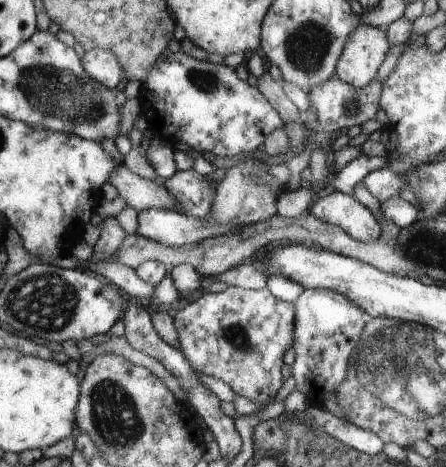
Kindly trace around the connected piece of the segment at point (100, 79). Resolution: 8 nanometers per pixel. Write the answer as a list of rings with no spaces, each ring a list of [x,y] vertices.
[[[93,48],[84,53],[86,72],[90,78],[94,78],[98,84],[106,88],[116,88],[123,86],[122,65],[118,62],[118,57],[110,50]]]

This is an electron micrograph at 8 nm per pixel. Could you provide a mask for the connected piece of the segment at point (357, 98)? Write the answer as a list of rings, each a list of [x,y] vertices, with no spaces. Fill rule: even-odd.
[[[339,77],[328,78],[326,82],[318,84],[316,88],[312,88],[307,93],[310,106],[306,112],[302,112],[302,116],[308,120],[310,129],[317,133],[334,132],[338,128],[364,124],[366,120],[374,118],[378,110],[381,110],[382,86],[384,86],[384,80],[372,80],[370,84],[356,88],[356,86],[344,82]]]

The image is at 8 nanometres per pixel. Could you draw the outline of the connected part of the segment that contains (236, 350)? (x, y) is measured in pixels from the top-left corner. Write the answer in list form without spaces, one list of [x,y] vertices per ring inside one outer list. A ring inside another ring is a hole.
[[[229,286],[226,290],[221,293],[202,293],[202,296],[197,297],[194,301],[179,304],[172,309],[172,317],[174,326],[176,326],[176,332],[178,332],[178,338],[180,338],[180,348],[181,352],[185,355],[186,360],[189,361],[190,366],[194,368],[197,372],[202,372],[206,376],[212,376],[218,380],[222,380],[224,383],[228,384],[234,394],[246,398],[246,400],[252,400],[252,402],[257,402],[258,404],[268,405],[274,401],[276,394],[280,388],[282,388],[282,356],[284,356],[284,350],[292,347],[294,344],[294,332],[296,331],[296,305],[294,303],[284,302],[283,300],[278,300],[273,293],[266,287],[264,290],[246,290],[242,287]]]

